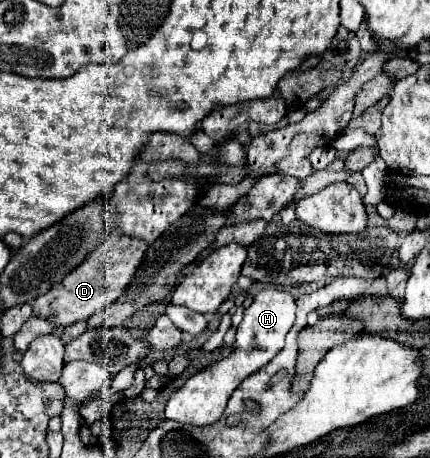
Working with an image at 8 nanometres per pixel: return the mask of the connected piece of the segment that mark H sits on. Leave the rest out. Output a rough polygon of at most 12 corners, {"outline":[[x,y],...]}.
{"outline":[[261,290],[237,348],[193,374],[165,418],[205,426],[283,348],[295,298]]}

